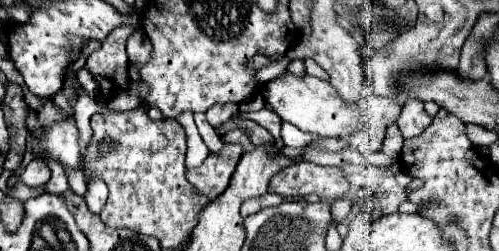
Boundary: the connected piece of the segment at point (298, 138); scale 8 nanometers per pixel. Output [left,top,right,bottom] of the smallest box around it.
[281,122,324,148]

